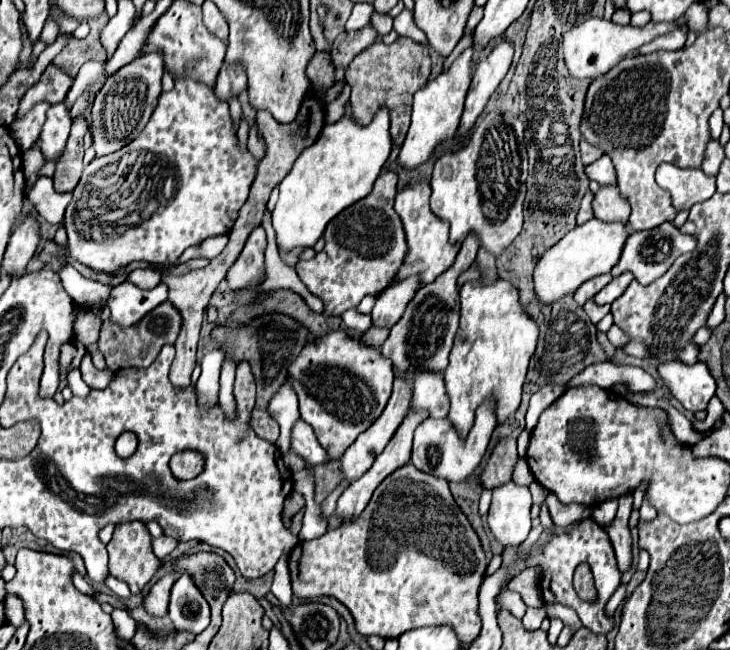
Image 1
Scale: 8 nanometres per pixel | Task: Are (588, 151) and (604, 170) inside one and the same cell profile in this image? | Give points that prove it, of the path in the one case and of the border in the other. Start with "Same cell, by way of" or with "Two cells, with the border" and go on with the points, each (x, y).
Two cells, with the border (585, 165), (595, 162), (604, 154)

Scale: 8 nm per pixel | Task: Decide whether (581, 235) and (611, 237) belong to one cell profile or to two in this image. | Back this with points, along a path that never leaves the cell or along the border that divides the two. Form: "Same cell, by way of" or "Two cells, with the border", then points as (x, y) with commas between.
Same cell, by way of (596, 237)

